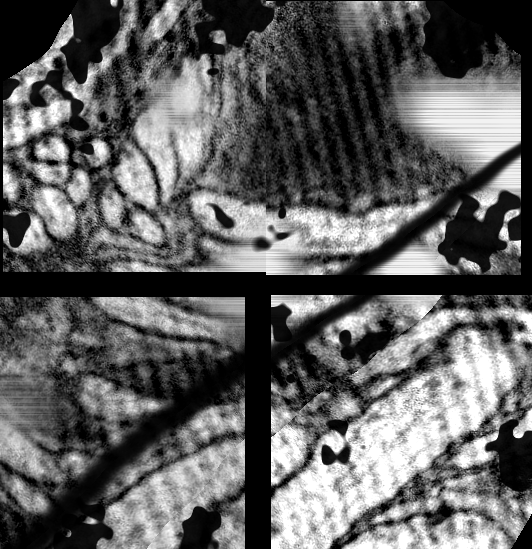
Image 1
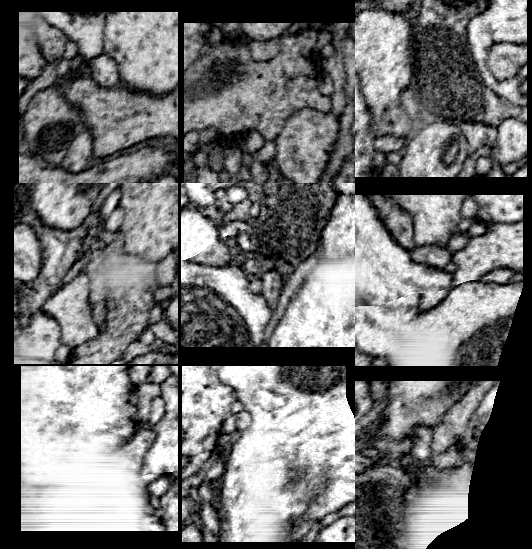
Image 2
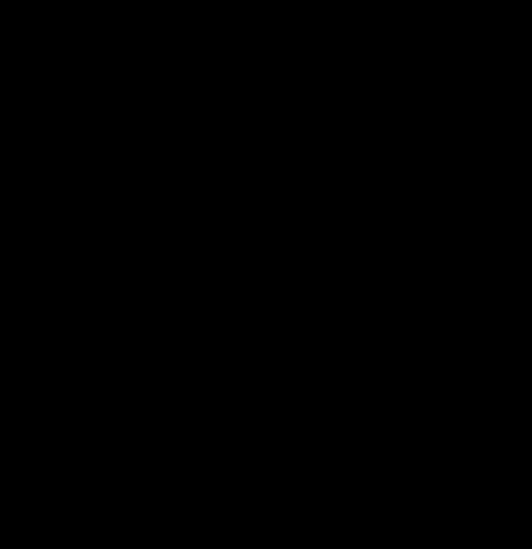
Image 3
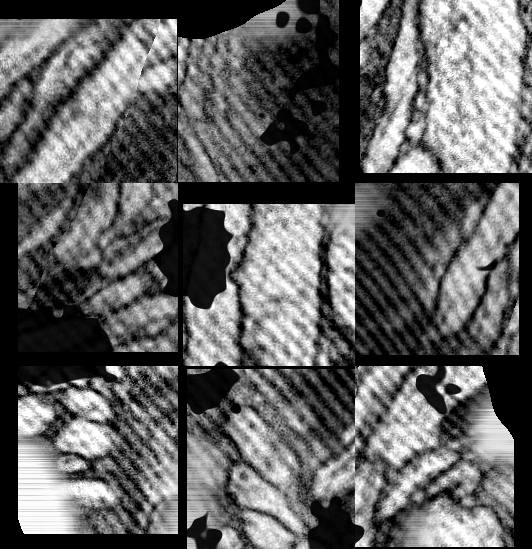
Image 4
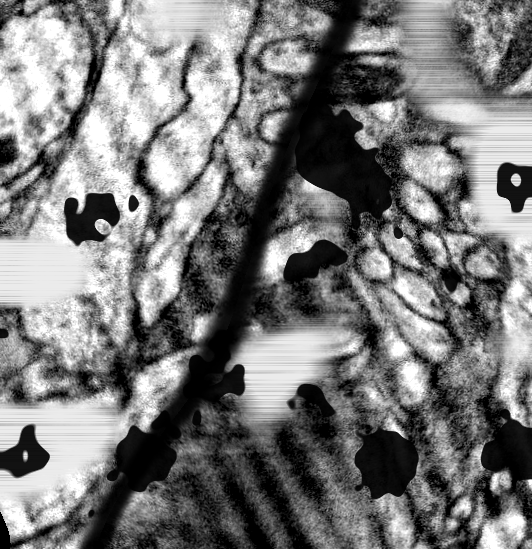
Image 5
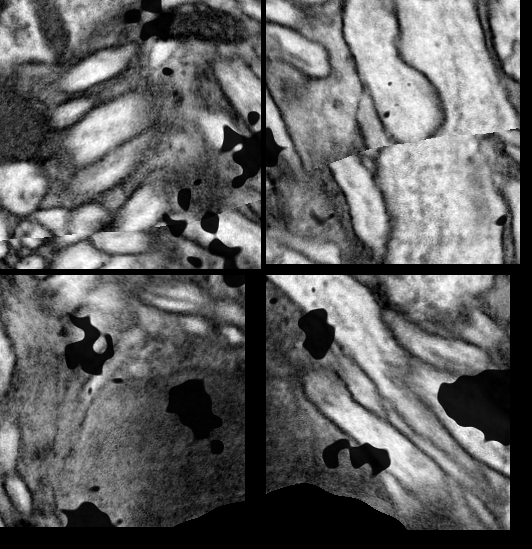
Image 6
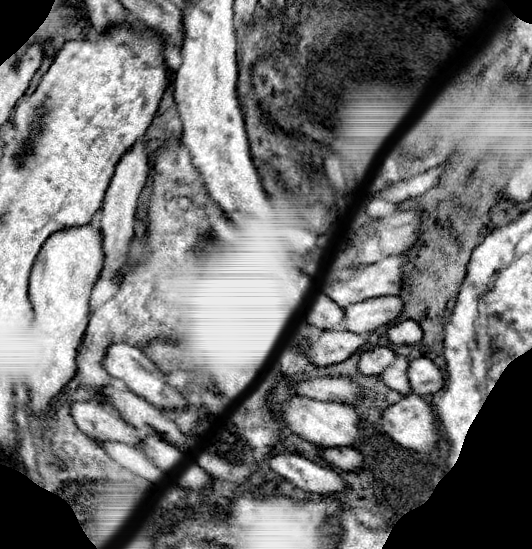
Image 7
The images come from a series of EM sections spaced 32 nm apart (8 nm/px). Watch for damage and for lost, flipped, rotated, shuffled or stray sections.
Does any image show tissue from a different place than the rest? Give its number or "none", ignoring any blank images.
2

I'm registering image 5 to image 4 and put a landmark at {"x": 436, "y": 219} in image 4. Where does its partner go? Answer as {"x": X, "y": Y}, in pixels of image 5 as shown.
{"x": 147, "y": 526}

